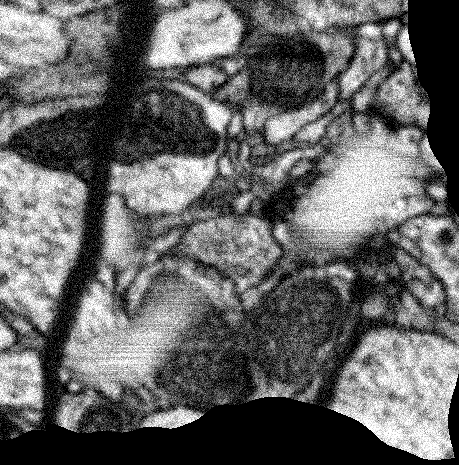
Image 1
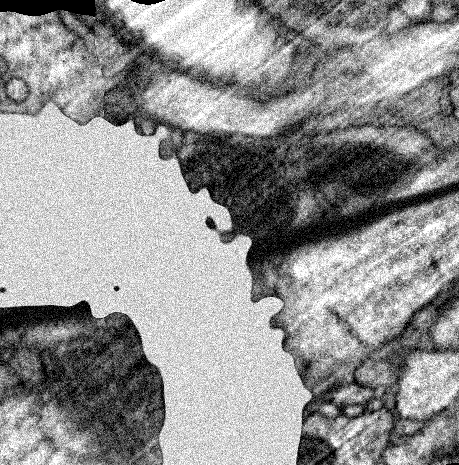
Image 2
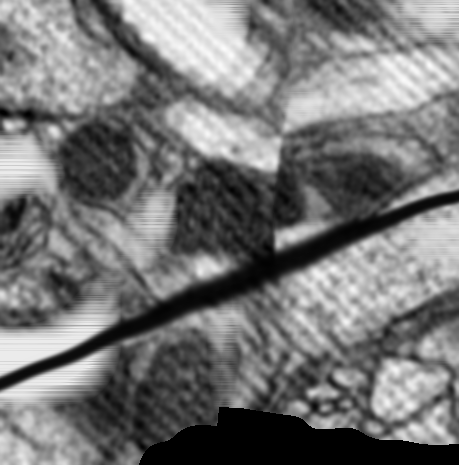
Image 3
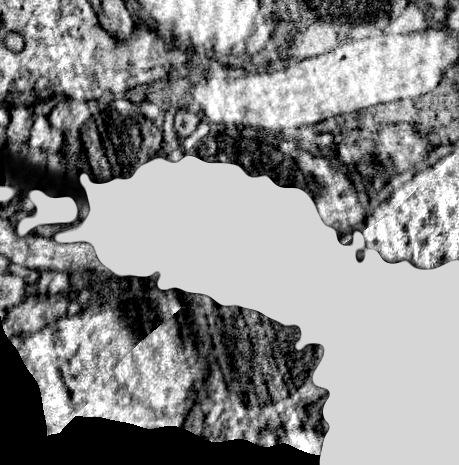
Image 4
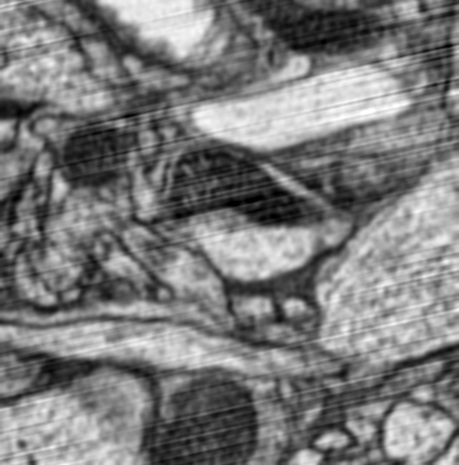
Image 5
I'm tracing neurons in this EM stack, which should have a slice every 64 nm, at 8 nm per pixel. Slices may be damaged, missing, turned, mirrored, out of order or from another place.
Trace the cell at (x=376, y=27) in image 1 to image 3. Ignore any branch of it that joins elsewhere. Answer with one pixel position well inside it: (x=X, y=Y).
(x=11, y=125)

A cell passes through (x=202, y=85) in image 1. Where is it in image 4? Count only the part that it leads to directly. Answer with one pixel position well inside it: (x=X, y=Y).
(x=186, y=124)

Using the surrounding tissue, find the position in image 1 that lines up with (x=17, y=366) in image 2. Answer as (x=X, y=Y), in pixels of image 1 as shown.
(x=387, y=294)

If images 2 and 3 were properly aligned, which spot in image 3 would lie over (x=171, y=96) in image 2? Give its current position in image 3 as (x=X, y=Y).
(x=177, y=117)

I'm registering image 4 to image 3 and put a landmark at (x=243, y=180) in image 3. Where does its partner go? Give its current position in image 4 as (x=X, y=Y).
(x=255, y=139)

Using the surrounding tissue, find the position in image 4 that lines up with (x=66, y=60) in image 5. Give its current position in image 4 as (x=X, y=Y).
(x=87, y=40)

